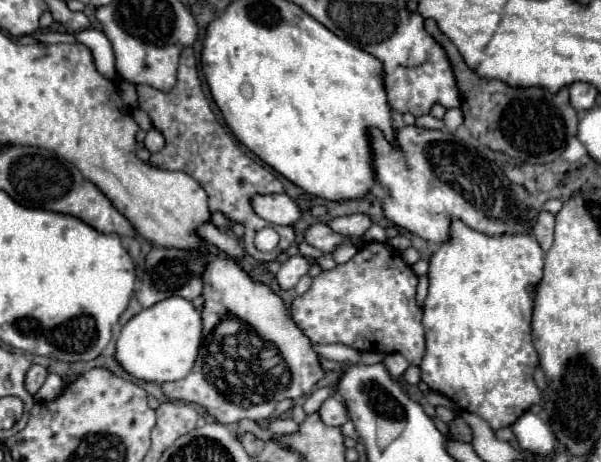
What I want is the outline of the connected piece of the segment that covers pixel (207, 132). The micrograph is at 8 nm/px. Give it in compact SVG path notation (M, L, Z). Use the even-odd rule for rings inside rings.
M185 47L179 57L179 67L177 67L177 83L169 93L163 93L159 89L153 89L149 85L137 85L137 97L139 97L139 107L151 117L153 127L159 129L165 137L165 147L151 155L149 163L159 167L159 169L169 169L169 171L185 171L191 175L207 193L209 197L209 211L223 213L231 223L241 223L245 227L243 243L245 251L259 263L273 261L281 251L287 251L295 243L295 229L293 227L279 227L273 225L265 219L261 219L253 207L251 199L253 195L269 195L269 193L283 193L281 181L267 171L261 163L255 159L249 159L243 149L235 143L235 139L221 127L221 123L215 119L203 91L201 91L201 81L197 75L197 63L191 47ZM271 227L279 233L279 245L263 253L255 249L253 237L259 229Z

